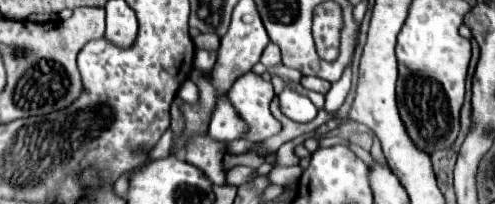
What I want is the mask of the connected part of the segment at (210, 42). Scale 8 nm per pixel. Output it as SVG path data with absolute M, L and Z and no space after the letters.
M199 34L193 38L193 42L197 48L209 50L209 52L215 52L219 48L219 38L215 34Z

